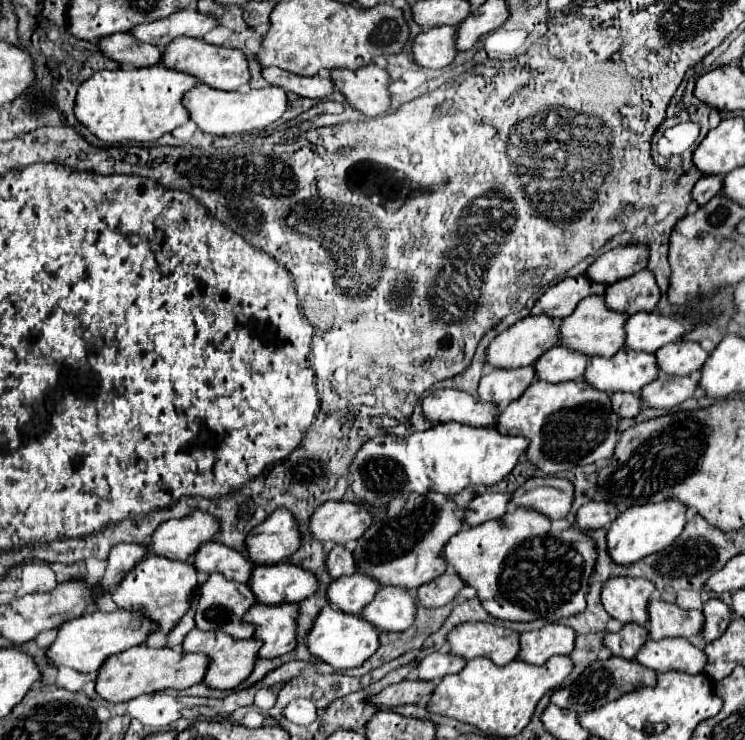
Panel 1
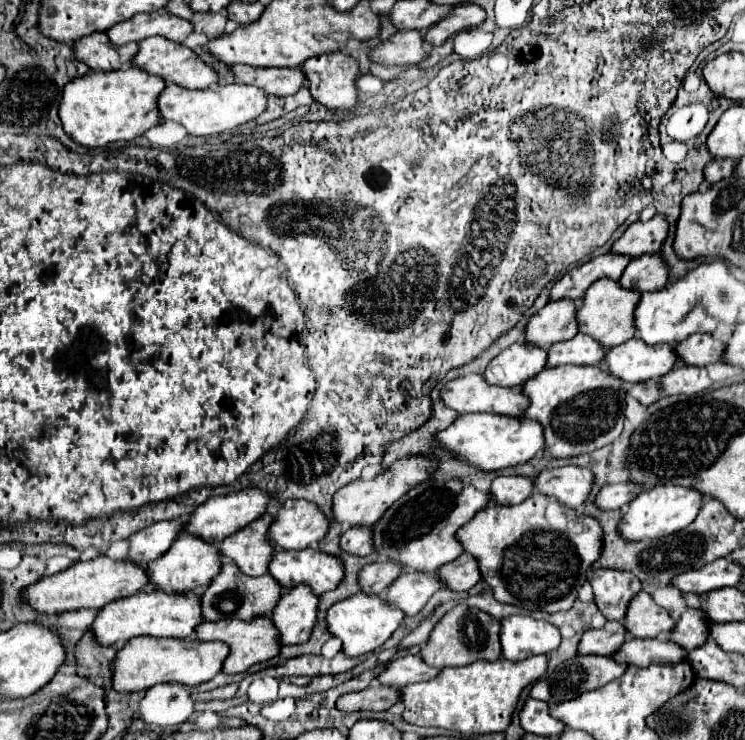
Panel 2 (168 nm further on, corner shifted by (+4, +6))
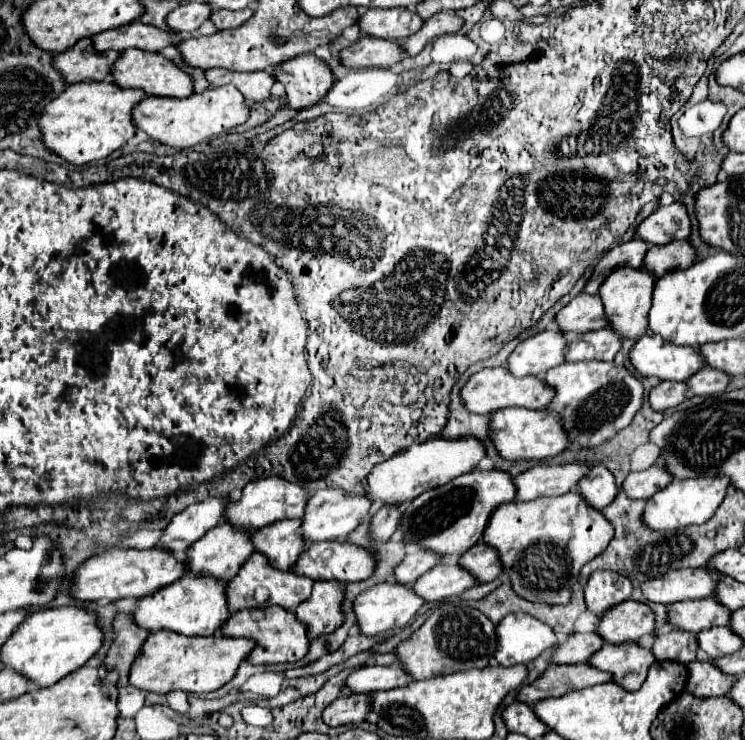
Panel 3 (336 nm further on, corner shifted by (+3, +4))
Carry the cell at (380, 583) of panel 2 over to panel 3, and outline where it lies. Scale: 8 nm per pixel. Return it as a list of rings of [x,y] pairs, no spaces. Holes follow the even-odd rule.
[[[423,550],[409,552],[403,558],[403,562],[393,570],[393,582],[397,582],[397,584],[411,584],[421,574],[431,570],[437,562],[439,562],[439,558],[435,558],[433,554],[423,554]]]

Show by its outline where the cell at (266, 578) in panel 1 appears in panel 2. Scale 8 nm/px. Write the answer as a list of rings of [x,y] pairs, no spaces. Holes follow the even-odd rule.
[[[314,548],[278,550],[270,562],[270,574],[282,584],[284,590],[308,584],[320,596],[334,590],[342,582],[344,562],[338,556]]]

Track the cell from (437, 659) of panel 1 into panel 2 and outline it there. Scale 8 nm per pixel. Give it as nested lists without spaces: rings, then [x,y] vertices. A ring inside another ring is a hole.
[[[404,656],[392,660],[378,676],[378,682],[392,688],[404,688],[414,682],[430,680],[438,674],[438,668],[432,668],[420,660],[420,656]]]

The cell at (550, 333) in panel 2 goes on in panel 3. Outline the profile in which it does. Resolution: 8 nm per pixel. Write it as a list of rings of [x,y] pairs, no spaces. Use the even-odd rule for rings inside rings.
[[[589,294],[575,296],[567,306],[563,306],[557,312],[555,322],[559,326],[559,332],[563,334],[583,334],[607,326],[607,318],[603,314],[603,304],[599,302],[599,296]]]

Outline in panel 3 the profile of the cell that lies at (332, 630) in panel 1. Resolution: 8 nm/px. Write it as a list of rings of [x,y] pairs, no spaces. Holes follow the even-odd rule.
[[[383,582],[381,586],[361,592],[353,602],[353,612],[357,616],[357,626],[359,626],[361,634],[377,636],[377,634],[393,630],[393,628],[403,628],[421,606],[423,606],[423,598],[419,598],[409,586],[399,586],[395,582]]]

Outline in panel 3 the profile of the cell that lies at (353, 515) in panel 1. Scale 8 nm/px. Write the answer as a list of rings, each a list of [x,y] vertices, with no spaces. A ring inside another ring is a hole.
[[[435,438],[423,444],[413,444],[411,448],[397,452],[395,456],[377,464],[371,470],[371,474],[367,476],[363,484],[365,496],[371,502],[381,500],[385,506],[401,506],[403,502],[413,500],[419,494],[433,490],[435,486],[443,486],[463,472],[469,472],[483,456],[485,456],[485,450],[481,442],[477,442],[475,438],[461,438],[461,440]]]

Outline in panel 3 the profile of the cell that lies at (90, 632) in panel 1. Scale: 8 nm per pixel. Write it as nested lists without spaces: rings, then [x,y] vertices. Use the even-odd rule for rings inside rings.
[[[185,574],[173,584],[157,590],[151,596],[137,600],[131,616],[137,626],[143,626],[147,632],[171,630],[183,636],[213,636],[221,624],[229,618],[229,610],[223,598],[225,586],[215,582],[213,578],[199,578]]]

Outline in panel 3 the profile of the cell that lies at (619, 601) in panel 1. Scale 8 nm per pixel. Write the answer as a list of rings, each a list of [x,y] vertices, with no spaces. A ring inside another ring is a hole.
[[[595,570],[585,586],[585,604],[597,616],[631,598],[633,584],[627,576],[611,570]]]

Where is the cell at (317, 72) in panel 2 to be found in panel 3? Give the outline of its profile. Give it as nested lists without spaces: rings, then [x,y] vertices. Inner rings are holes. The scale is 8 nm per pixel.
[[[301,54],[275,68],[275,78],[285,84],[287,102],[293,110],[319,104],[335,84],[329,64],[313,54]]]

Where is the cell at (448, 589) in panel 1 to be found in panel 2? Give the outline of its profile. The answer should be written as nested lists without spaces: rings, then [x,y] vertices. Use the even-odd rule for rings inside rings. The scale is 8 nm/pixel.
[[[464,552],[462,556],[458,556],[454,562],[444,564],[442,568],[438,568],[436,574],[444,580],[446,588],[456,590],[456,592],[458,590],[470,590],[482,578],[478,562],[468,552]]]

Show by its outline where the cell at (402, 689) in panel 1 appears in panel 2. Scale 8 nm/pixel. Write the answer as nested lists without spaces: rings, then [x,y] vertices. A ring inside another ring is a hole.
[[[370,684],[368,688],[360,690],[360,692],[352,692],[352,694],[342,694],[338,698],[336,708],[340,712],[358,712],[358,710],[366,710],[366,712],[382,712],[388,710],[390,706],[394,706],[400,698],[400,692],[394,688],[386,688],[382,684]]]

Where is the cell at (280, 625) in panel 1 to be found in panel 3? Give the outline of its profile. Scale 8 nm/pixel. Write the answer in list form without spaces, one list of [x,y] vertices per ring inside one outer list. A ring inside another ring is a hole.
[[[315,582],[311,596],[297,606],[295,616],[307,626],[309,640],[329,634],[343,624],[343,588],[345,584],[341,582]]]

